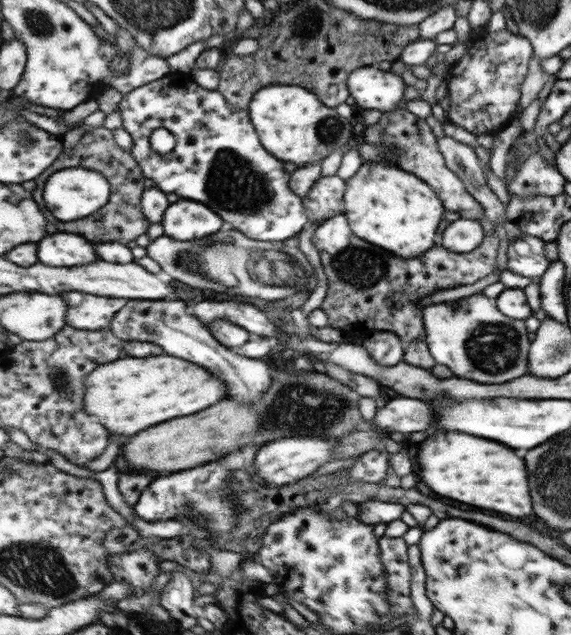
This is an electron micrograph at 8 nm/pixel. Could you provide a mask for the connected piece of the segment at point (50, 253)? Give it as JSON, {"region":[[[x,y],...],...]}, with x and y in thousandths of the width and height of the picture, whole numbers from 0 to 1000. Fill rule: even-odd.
{"region":[[[100,367],[82,373],[68,389],[68,405],[79,417],[135,420],[173,411],[168,384],[135,367]]]}

